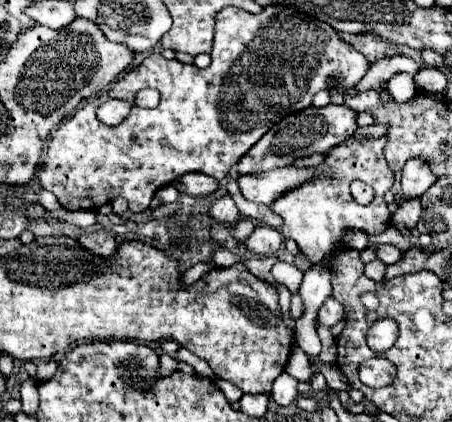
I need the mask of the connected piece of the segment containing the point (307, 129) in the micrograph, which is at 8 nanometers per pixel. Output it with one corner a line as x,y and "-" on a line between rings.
328,104
324,108
304,108
298,114
290,114
282,118
276,126
250,148
246,156
238,162
238,172
240,174
252,174
258,170
270,170
278,166
290,166
298,156
312,156
312,154
326,154
346,138
354,136
358,124
356,124
356,112
348,106
338,106
338,104

